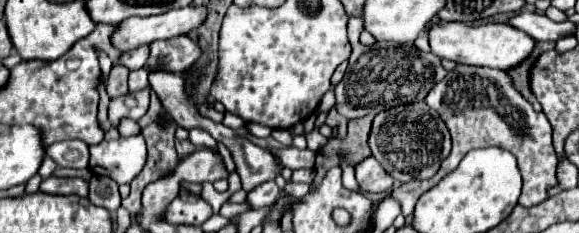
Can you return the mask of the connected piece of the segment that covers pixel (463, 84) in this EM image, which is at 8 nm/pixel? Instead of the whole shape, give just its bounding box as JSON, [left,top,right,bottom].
[390,65,558,217]

